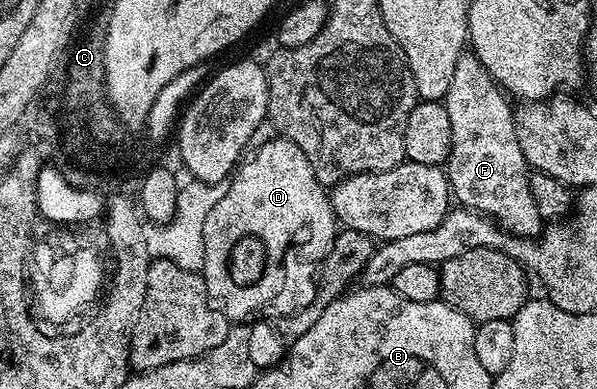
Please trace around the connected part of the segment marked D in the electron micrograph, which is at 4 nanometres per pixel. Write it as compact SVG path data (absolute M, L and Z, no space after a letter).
M274 138L252 154L254 156L249 161L246 159L232 173L228 181L229 189L221 192L219 202L215 202L203 226L205 285L221 311L233 322L244 321L241 320L244 316L249 316L252 312L259 311L261 307L265 308L271 304L269 296L276 291L280 275L276 272L276 268L278 261L281 261L281 253L289 241L305 235L312 236L317 243L317 249L328 253L326 244L332 244L339 231L330 193L315 178L315 170L311 170L307 154L303 154L303 150L295 146L295 142Z

